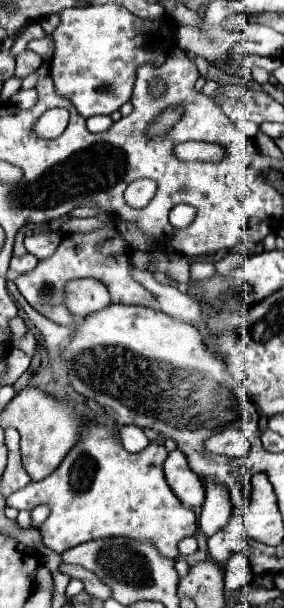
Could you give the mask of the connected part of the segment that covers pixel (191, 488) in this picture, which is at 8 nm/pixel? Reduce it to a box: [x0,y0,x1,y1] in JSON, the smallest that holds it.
[165,450,205,508]

